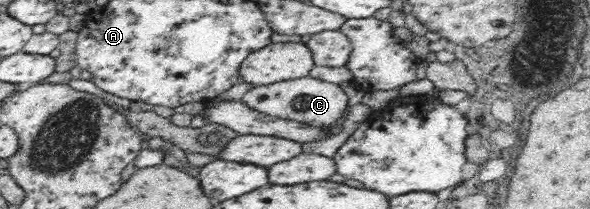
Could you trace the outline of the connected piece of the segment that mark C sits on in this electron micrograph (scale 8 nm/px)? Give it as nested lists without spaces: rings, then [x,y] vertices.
[[[310,75],[266,86],[252,87],[244,92],[241,99],[256,111],[322,129],[338,124],[349,107],[348,94],[344,88],[338,84],[326,82],[326,80],[315,79]]]

